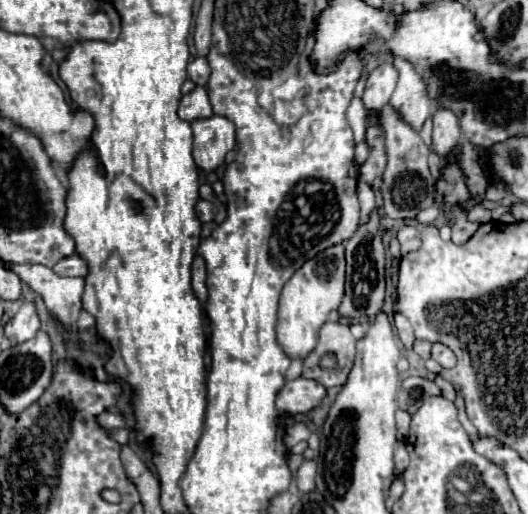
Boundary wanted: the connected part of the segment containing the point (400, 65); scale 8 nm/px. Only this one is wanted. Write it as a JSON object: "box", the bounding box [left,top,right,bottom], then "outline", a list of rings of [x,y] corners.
{"box":[390,57,432,131],"outline":[[[394,57],[394,67],[400,73],[396,91],[392,93],[390,105],[396,107],[396,111],[404,117],[406,123],[410,123],[416,131],[420,131],[422,123],[432,111],[432,103],[428,97],[428,85],[416,71],[414,63],[402,57]]]}

